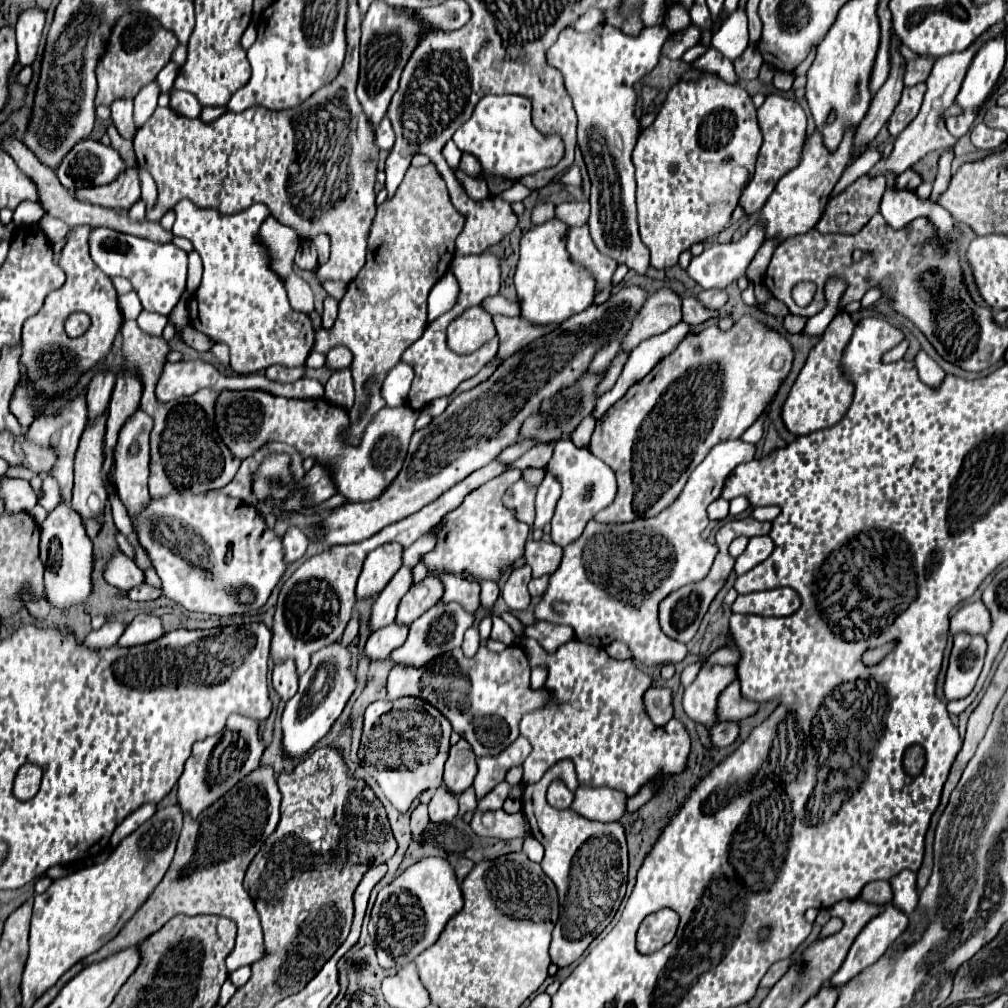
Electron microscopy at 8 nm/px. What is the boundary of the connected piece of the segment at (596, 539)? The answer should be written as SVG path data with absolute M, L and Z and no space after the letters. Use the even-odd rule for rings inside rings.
M726 440L720 442L710 450L710 454L696 466L696 470L690 474L682 494L668 506L664 508L658 516L654 518L640 518L634 522L626 524L600 524L596 520L590 520L582 532L582 536L574 542L570 542L564 548L564 558L560 568L550 576L550 586L546 594L540 598L540 602L534 608L534 618L536 620L546 620L554 624L568 624L574 628L574 636L580 642L590 642L594 646L602 646L604 642L612 640L622 640L630 646L634 660L644 664L644 666L654 666L654 664L668 664L668 662L680 662L688 653L685 644L668 638L658 624L658 606L660 602L674 590L698 582L706 578L714 556L718 552L716 544L708 544L702 538L704 528L708 526L708 514L706 508L720 498L724 480L728 474L742 462L750 462L754 458L754 446L746 444L742 440ZM560 600L566 604L564 614L556 614L552 610L552 604Z

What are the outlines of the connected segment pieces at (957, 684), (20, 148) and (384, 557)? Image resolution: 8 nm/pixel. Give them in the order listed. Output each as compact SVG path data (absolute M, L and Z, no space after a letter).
M958 632L954 634L954 646L950 652L950 662L946 670L946 682L944 682L944 696L946 700L960 700L966 698L982 670L986 654L986 638L976 634Z
M6 138L4 144L2 144L2 148L16 160L18 168L20 168L26 176L30 176L30 178L34 180L34 184L38 186L38 192L40 192L40 204L44 206L46 214L56 216L56 218L62 218L70 228L74 228L74 226L92 226L92 228L106 226L106 228L112 228L112 230L122 230L124 234L134 234L134 236L138 236L138 238L150 238L152 242L172 242L174 234L168 232L168 230L164 230L158 222L148 222L148 220L130 222L130 218L128 218L126 212L120 214L120 212L116 212L116 210L106 210L106 208L102 208L102 206L94 206L94 204L76 200L74 194L72 194L70 190L66 190L66 188L58 182L54 170L48 168L48 166L44 166L42 162L38 162L38 158L36 158L20 140L16 140L16 138Z
M396 542L384 544L372 550L366 556L364 568L360 572L356 596L364 600L364 598L380 594L384 586L390 582L390 578L398 572L398 566L400 566L400 550Z

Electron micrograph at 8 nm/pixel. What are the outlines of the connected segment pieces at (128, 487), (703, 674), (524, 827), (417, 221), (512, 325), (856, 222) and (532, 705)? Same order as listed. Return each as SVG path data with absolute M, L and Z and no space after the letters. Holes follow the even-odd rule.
M136 410L128 422L124 422L120 434L118 434L118 442L114 448L114 482L116 482L116 490L118 496L122 500L122 504L126 506L128 512L138 512L142 510L142 506L150 500L148 494L148 462L150 462L150 446L148 446L148 438L150 438L150 430L152 430L154 422L152 418L144 412L144 410Z
M714 664L710 668L702 668L696 676L696 680L690 684L690 688L684 690L684 712L698 724L702 724L706 730L710 730L716 722L716 708L718 708L718 696L722 690L734 682L736 668L732 672L732 666L720 666Z
M476 810L470 826L478 836L490 836L500 840L526 838L530 834L530 826L522 812L506 814L504 810L496 810L496 812Z
M434 164L414 168L410 166L402 184L398 186L396 194L388 200L384 200L378 206L378 212L374 216L370 234L368 234L368 254L366 254L366 264L358 272L358 276L348 284L348 290L344 298L340 300L338 308L338 318L332 330L318 330L316 332L316 342L314 350L320 354L326 354L330 348L344 344L350 348L354 354L354 360L350 364L350 372L354 378L354 388L356 388L356 402L348 410L350 424L344 432L344 438L348 444L358 446L362 440L362 434L374 414L386 406L382 398L382 384L386 374L400 362L400 356L408 346L412 346L424 332L426 328L426 298L430 288L448 272L452 260L454 260L454 242L458 234L464 228L464 218L458 214L458 210L450 204L448 200L448 190L438 174Z
M502 314L494 316L494 326L498 336L500 336L500 350L496 354L496 358L500 362L504 358L512 356L514 352L518 352L520 348L524 348L526 344L534 342L536 338L554 330L554 326L534 326L532 322L526 322L520 316L508 318L508 316L502 316Z
M862 176L842 194L830 198L816 230L822 234L856 234L880 208L884 178Z
M480 646L480 650L476 652L474 658L466 658L462 654L462 650L456 648L452 652L446 652L438 658L434 658L434 662L428 662L422 668L394 666L388 676L388 700L404 698L404 696L416 696L416 698L430 702L432 706L438 706L438 710L442 710L442 716L446 716L450 720L452 730L458 732L472 746L476 756L496 756L504 748L508 748L518 738L518 722L520 722L522 714L538 710L550 700L548 690L530 688L530 666L528 666L528 658L520 646L508 646L500 654L494 654L486 646ZM454 692L464 692L466 702L452 706Z

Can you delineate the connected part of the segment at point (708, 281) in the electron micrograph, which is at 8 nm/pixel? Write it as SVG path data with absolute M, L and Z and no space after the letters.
M754 224L738 242L714 244L700 256L694 256L686 272L702 288L726 288L730 282L744 276L762 240L764 230Z

